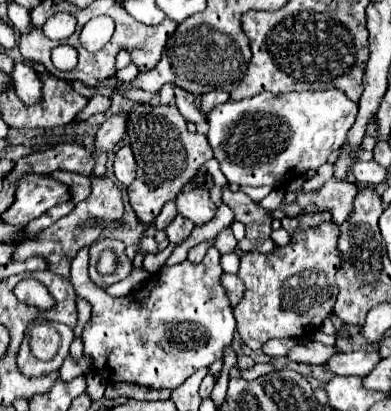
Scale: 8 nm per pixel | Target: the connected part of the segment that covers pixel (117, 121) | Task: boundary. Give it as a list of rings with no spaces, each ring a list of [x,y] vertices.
[[[118,114],[118,116],[110,116],[100,130],[96,132],[94,138],[94,150],[96,152],[110,152],[118,140],[124,138],[126,132],[126,114]]]

